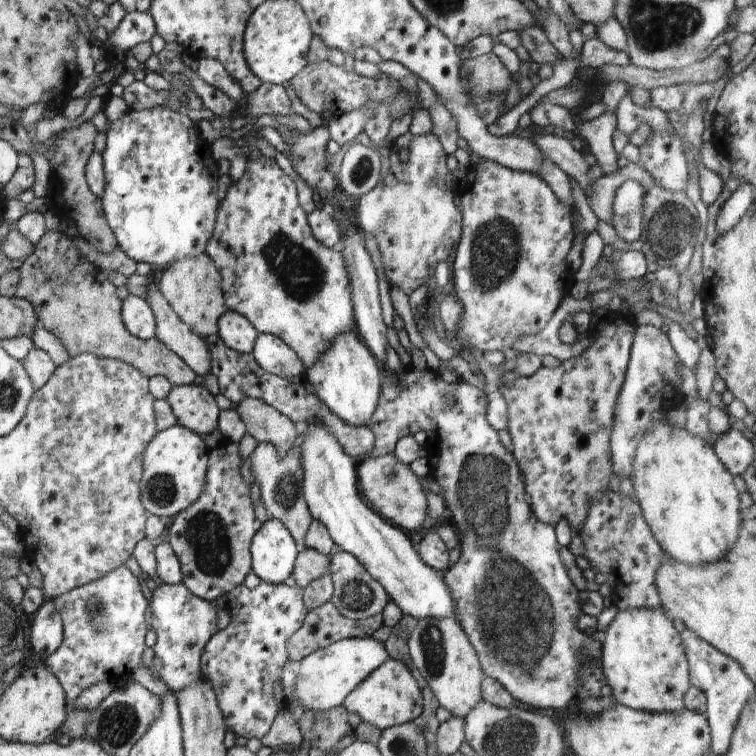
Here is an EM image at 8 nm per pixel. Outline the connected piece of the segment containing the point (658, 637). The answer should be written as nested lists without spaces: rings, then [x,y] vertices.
[[[660,608],[619,610],[602,640],[602,672],[612,690],[616,703],[630,709],[652,714],[668,714],[685,709],[684,696],[690,690],[690,672],[685,646],[673,622]]]

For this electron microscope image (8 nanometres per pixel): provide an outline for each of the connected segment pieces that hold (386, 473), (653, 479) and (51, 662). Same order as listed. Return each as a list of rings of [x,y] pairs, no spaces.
[[[393,454],[366,458],[358,463],[358,480],[363,498],[382,518],[409,534],[422,530],[428,515],[428,500],[424,492],[427,488],[412,472],[409,465],[402,464]]]
[[[668,422],[652,424],[652,428],[638,444],[632,460],[632,486],[654,539],[670,559],[684,562],[688,566],[706,566],[727,558],[728,550],[732,550],[736,544],[734,540],[740,536],[744,522],[740,492],[736,490],[732,474],[720,463],[712,446],[704,438],[692,436],[684,428],[670,426]]]
[[[121,565],[99,580],[94,580],[58,596],[54,599],[54,606],[63,622],[63,642],[44,660],[44,663],[62,682],[63,689],[67,692],[70,710],[74,709],[80,692],[84,692],[92,684],[108,682],[116,686],[120,680],[131,682],[134,670],[143,665],[142,655],[147,649],[145,637],[148,626],[145,620],[150,609],[149,596],[142,580],[136,578],[126,566]]]

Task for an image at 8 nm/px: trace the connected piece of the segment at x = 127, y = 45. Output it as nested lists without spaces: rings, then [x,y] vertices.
[[[139,11],[126,14],[118,28],[108,36],[110,49],[132,50],[138,44],[146,43],[156,34],[156,24],[149,13]]]

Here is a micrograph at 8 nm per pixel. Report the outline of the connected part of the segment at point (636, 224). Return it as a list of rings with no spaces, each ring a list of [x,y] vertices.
[[[626,182],[616,190],[612,202],[614,216],[609,224],[614,227],[621,240],[634,242],[642,236],[646,191],[644,186],[637,182]]]

